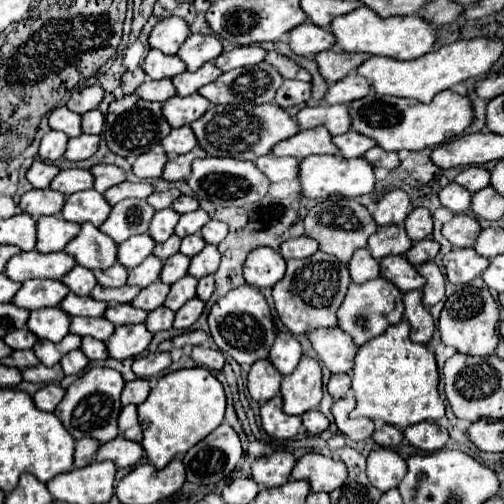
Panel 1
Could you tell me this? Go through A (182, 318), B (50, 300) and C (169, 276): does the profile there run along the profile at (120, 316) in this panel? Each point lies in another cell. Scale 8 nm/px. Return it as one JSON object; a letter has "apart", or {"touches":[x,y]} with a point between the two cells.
{"A":"apart","B":"apart","C":"apart"}

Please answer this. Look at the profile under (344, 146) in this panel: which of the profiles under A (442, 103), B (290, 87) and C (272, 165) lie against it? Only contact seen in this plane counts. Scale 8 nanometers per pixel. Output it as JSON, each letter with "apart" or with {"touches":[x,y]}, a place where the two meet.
{"A":{"touches":[364,134]},"B":"apart","C":"apart"}

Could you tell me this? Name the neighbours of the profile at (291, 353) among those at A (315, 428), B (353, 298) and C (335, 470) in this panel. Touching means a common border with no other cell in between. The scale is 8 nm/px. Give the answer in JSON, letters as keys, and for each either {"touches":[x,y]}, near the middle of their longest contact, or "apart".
{"A":"apart","B":"apart","C":"apart"}

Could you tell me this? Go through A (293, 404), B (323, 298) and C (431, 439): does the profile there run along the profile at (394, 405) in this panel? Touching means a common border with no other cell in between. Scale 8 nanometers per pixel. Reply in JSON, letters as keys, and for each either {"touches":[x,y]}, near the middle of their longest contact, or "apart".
{"A":"apart","B":"apart","C":{"touches":[419,422]}}

